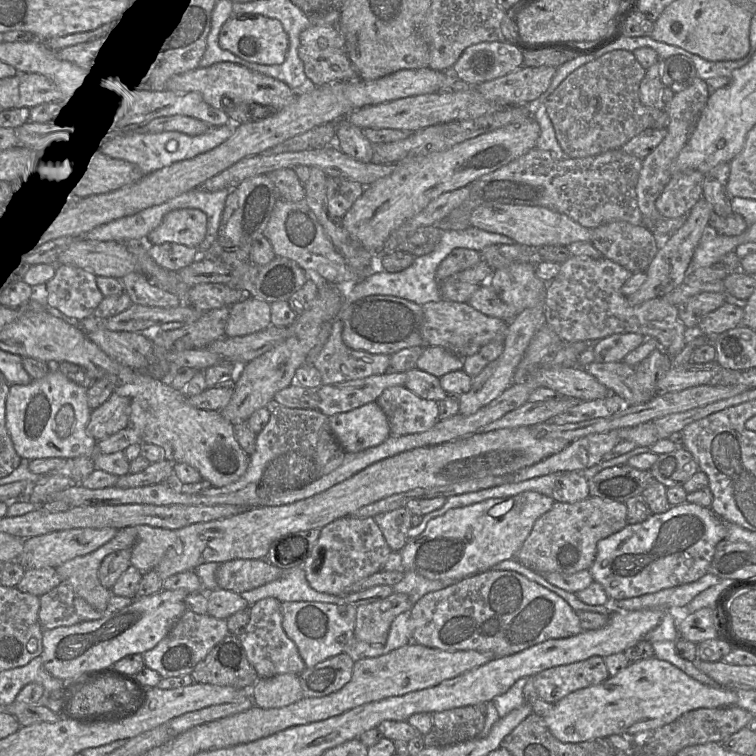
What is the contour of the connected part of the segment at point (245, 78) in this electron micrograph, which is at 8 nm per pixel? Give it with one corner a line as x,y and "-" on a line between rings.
220,62
188,71
180,75
167,90
176,93
198,92
208,105
223,111
236,125
272,116
297,96
284,82
231,62

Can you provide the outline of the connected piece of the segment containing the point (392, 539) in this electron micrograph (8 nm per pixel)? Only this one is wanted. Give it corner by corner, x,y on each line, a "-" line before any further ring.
405,507
376,515
373,519
392,551
401,551
412,528
412,513

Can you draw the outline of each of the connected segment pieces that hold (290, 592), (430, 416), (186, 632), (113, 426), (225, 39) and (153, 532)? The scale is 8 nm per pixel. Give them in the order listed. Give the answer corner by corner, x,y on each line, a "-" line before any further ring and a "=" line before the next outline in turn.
303,566
283,570
284,573
279,579
241,593
241,596
247,600
249,606
269,597
274,597
281,602
316,601
335,604
343,603
342,596
334,596
314,590
306,579
=
405,386
386,388
377,403
396,436
428,431
440,420
437,401
422,398
=
187,610
175,622
165,638
154,648
142,653
145,667
156,671
162,678
191,674
210,650
229,634
226,619
218,619
209,614
196,614
=
115,392
101,406
92,410
87,433
96,441
104,440
128,428
130,400
=
234,15
222,26
218,36
219,47
239,58
262,65
282,64
289,48
289,39
280,21
262,15
=
136,526
137,541
131,548
131,565
140,572
154,569
165,556
169,548
177,550
181,540
174,530

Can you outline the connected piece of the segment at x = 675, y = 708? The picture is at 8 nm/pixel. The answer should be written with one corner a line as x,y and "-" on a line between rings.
653,657
631,662
615,676
571,692
553,705
544,720
559,741
579,743
613,734
650,732
688,711
736,706
737,700
735,690
703,684
671,663

